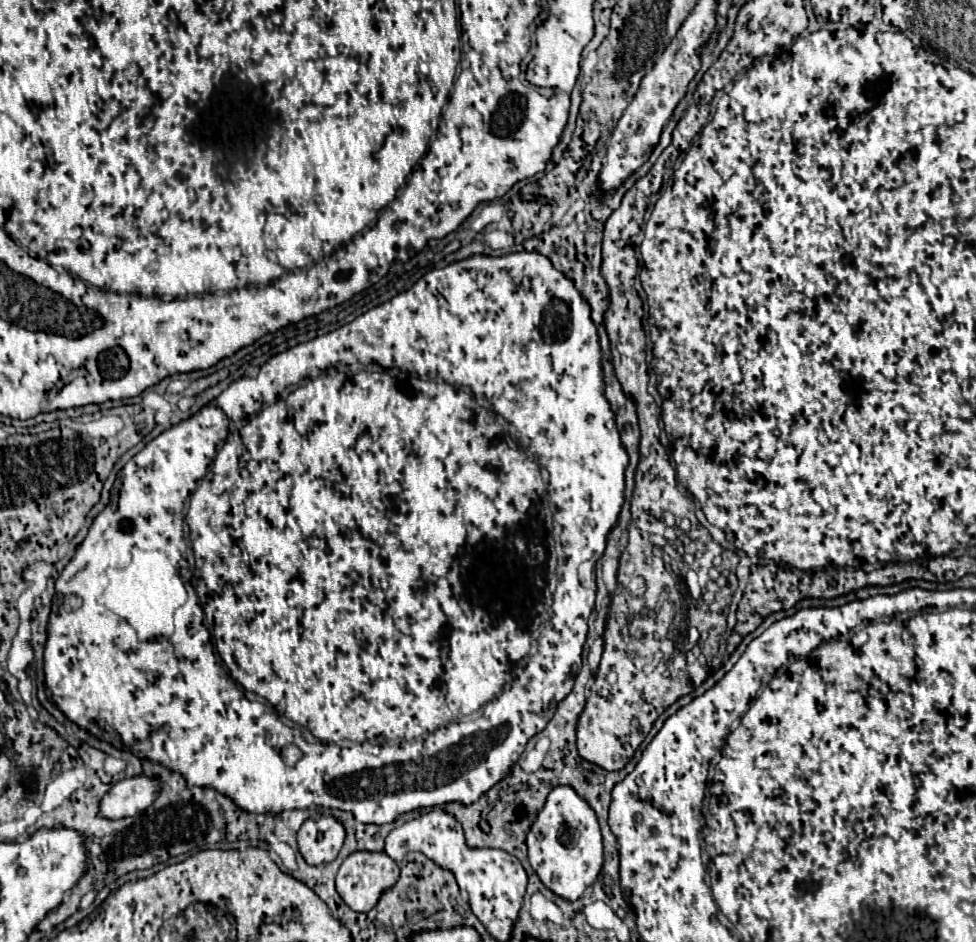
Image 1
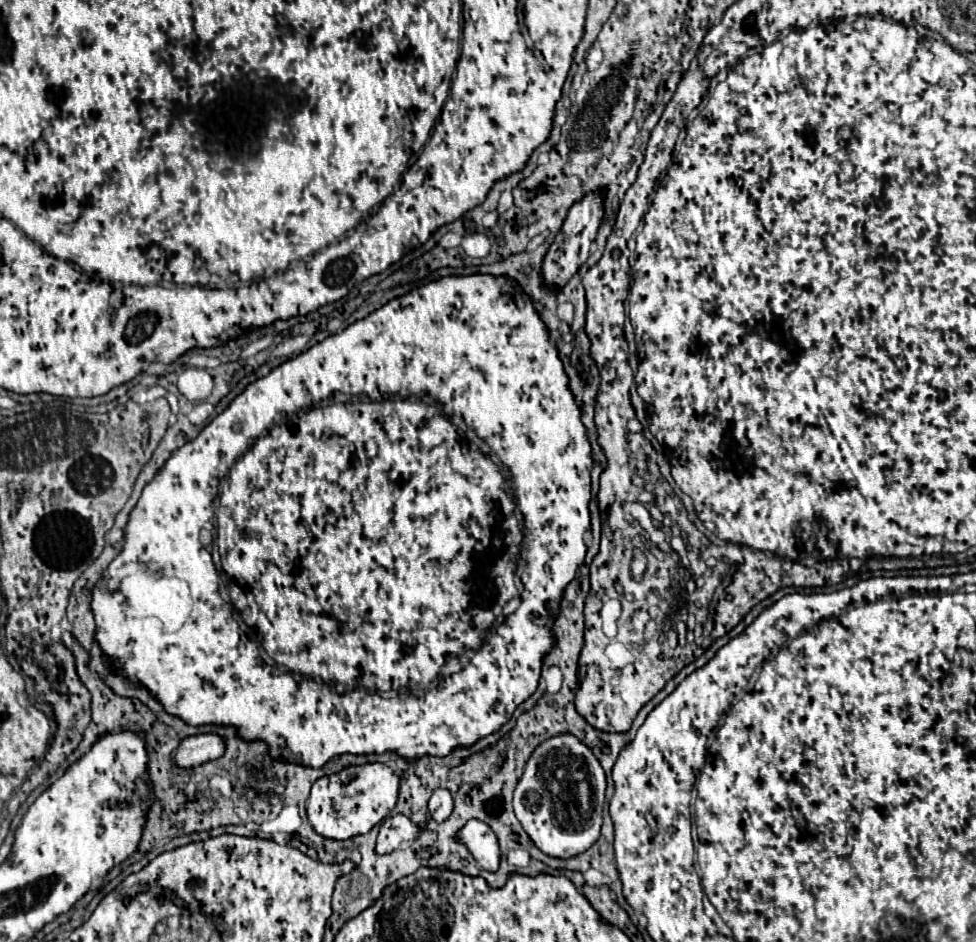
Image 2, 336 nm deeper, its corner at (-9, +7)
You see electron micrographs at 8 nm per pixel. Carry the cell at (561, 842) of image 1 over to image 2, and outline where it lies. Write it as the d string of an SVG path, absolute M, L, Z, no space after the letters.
M553 735L539 743L513 793L515 817L531 841L551 857L573 857L589 849L601 831L605 801L605 771L593 751L575 735Z

